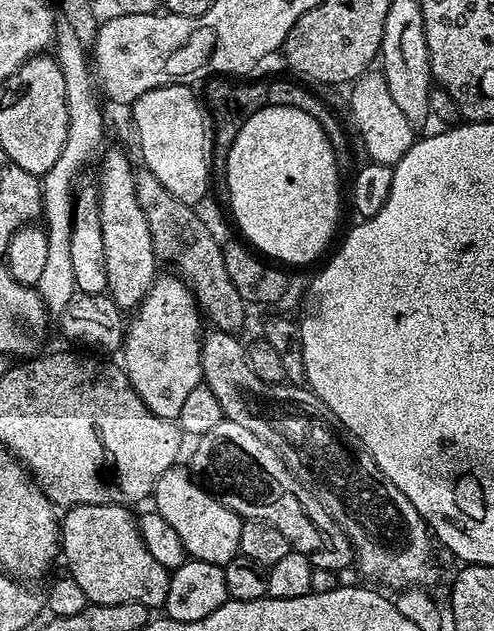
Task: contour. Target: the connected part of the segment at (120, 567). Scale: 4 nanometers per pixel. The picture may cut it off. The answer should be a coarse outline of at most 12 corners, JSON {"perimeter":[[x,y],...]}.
{"perimeter":[[124,504],[65,509],[60,556],[89,603],[161,609],[170,572]]}

